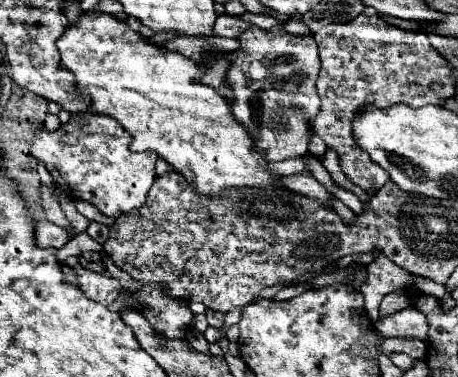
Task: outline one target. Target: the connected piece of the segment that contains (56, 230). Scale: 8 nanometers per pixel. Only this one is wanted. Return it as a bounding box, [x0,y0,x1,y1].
[36,221,70,249]

